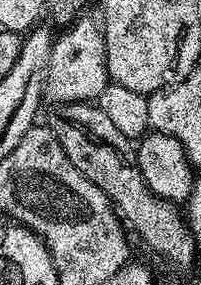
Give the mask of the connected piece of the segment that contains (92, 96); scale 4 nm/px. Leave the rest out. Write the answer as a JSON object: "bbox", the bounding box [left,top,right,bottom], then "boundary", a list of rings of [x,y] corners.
{"bbox":[44,17,111,104],"boundary":[[[79,17],[65,28],[54,40],[50,61],[46,64],[44,95],[54,103],[93,104],[111,82],[106,64],[106,38],[102,36],[99,20]]]}

